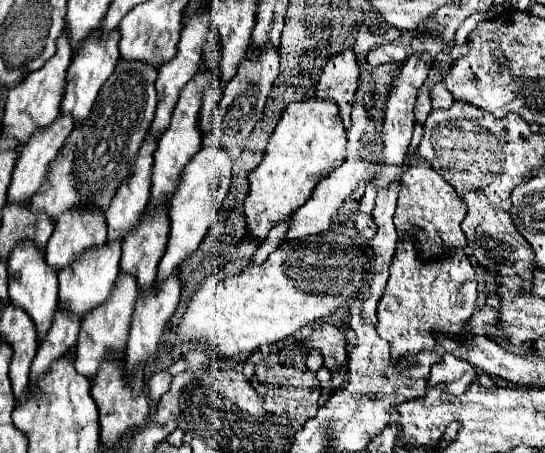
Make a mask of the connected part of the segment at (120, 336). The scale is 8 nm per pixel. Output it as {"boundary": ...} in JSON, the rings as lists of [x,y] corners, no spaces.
{"boundary":[[[119,272],[109,300],[105,300],[105,304],[93,308],[93,312],[89,312],[81,318],[81,330],[79,330],[79,338],[77,338],[77,346],[75,346],[75,368],[79,374],[93,380],[97,374],[97,368],[103,364],[109,350],[125,352],[127,338],[129,338],[131,312],[133,312],[137,294],[139,294],[137,278],[127,272]]]}

